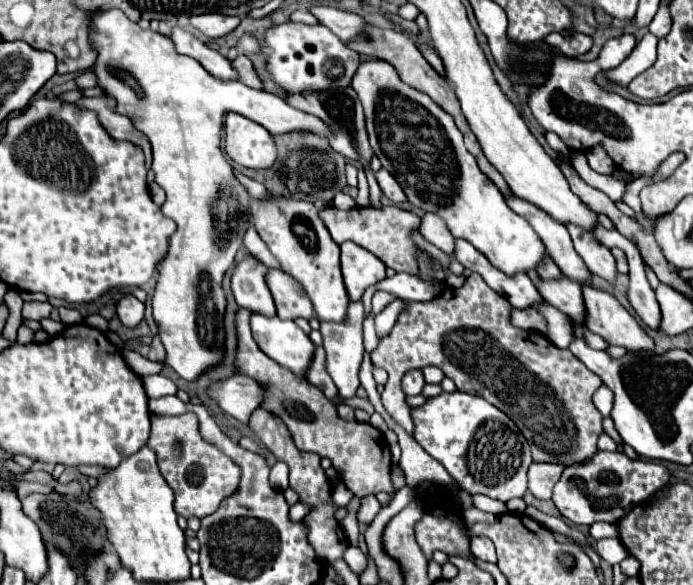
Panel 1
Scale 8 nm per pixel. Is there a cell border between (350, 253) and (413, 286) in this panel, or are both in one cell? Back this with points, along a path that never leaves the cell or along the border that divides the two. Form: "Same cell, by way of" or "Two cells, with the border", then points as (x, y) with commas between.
Two cells, with the border (361, 300), (367, 288), (376, 285), (378, 282), (384, 281), (386, 277)

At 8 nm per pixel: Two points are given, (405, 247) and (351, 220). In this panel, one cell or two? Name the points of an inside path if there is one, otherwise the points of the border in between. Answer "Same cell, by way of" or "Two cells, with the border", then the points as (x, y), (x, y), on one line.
Same cell, by way of (374, 238)

